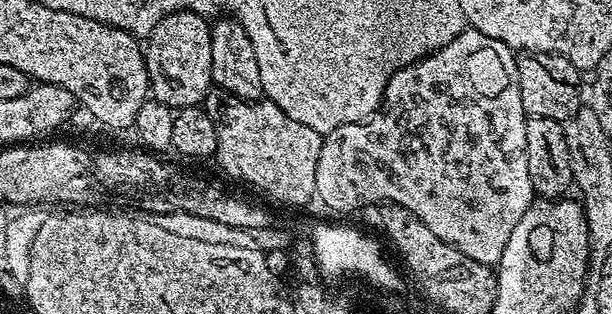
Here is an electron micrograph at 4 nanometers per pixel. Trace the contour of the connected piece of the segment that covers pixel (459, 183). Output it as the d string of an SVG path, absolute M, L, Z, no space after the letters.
M467 28L442 50L395 72L381 109L372 118L343 124L322 137L315 168L317 198L327 209L341 214L394 202L415 212L439 240L459 248L463 256L496 267L515 224L523 220L523 212L535 200L531 168L527 168L526 117L519 94L517 54L503 40Z

